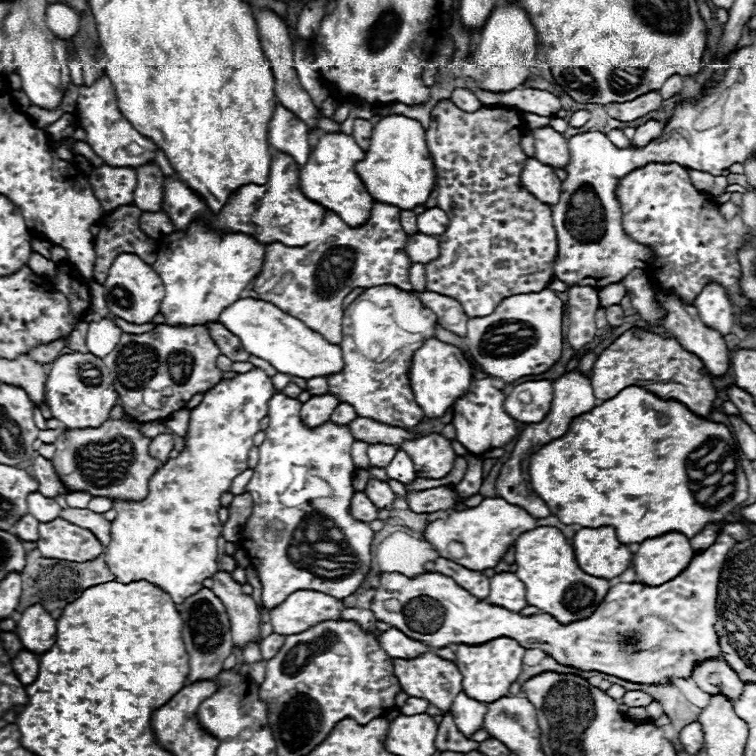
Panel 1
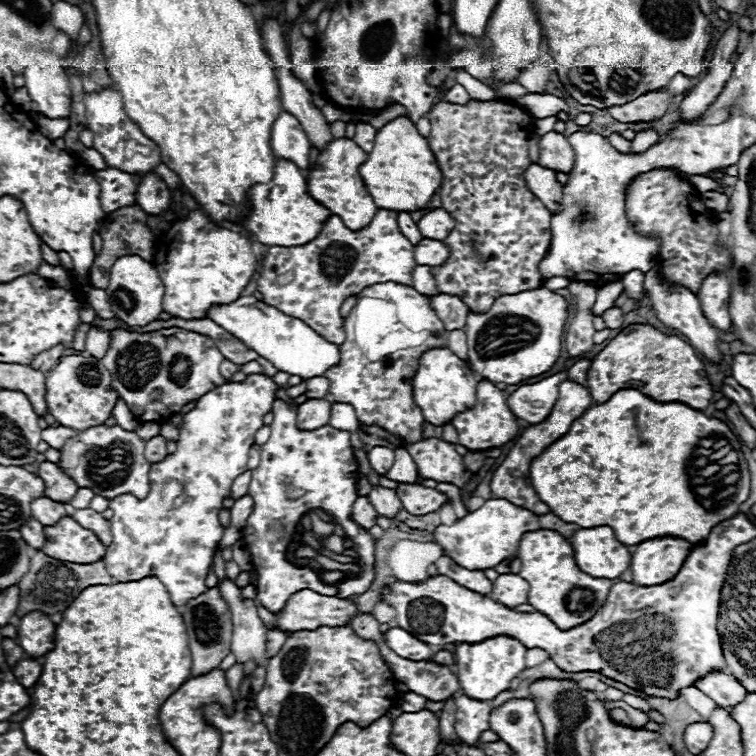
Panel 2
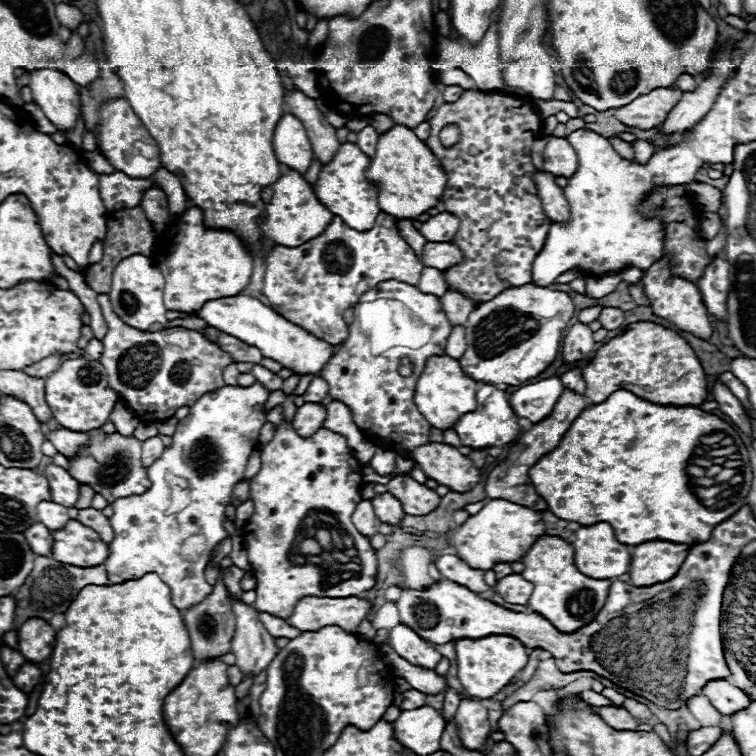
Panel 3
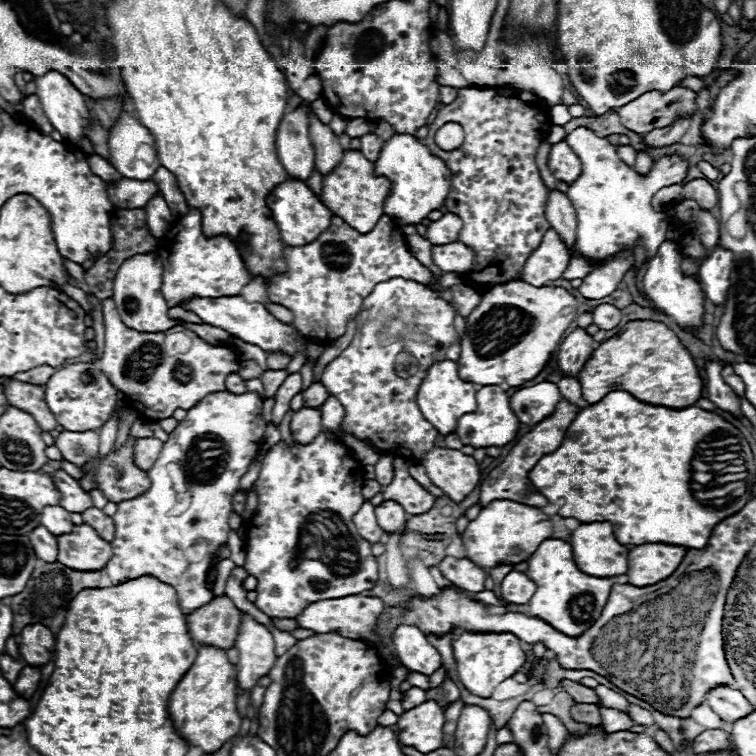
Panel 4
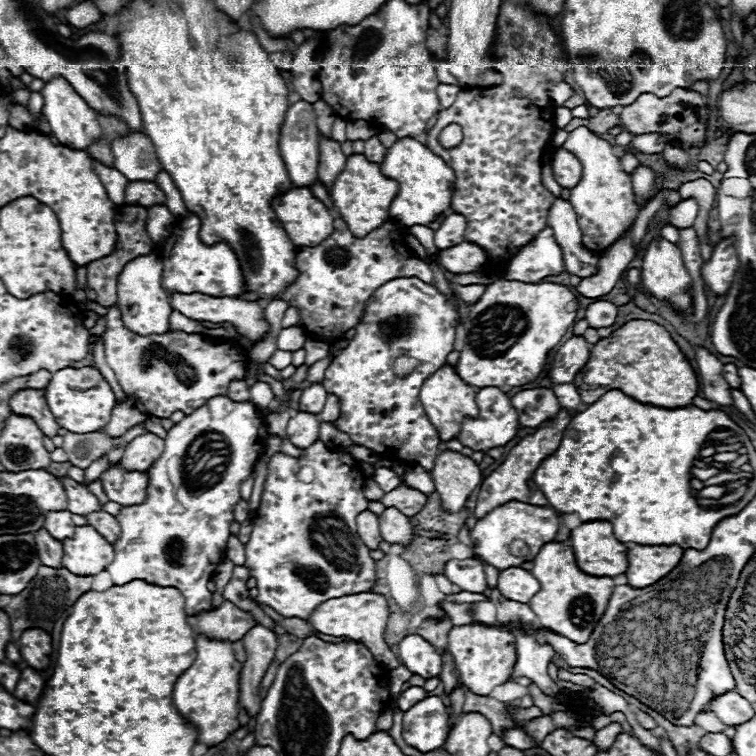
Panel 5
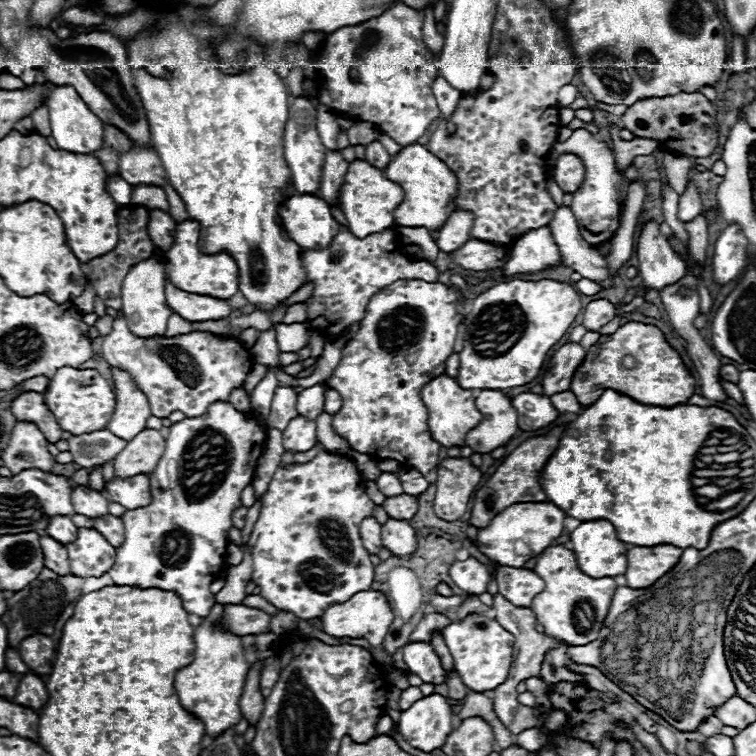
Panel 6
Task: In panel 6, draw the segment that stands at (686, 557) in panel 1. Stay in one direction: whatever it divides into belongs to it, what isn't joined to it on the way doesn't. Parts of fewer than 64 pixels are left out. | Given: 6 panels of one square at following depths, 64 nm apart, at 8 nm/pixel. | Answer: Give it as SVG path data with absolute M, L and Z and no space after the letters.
M672 544L660 546L634 546L626 552L628 568L626 580L630 588L646 588L652 586L660 576L676 566L682 556L682 548Z

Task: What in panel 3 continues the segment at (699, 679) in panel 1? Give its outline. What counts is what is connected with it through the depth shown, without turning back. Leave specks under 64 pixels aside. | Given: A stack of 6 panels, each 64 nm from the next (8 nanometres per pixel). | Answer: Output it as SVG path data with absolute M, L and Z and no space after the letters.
M724 678L710 680L706 686L702 686L702 694L710 698L712 706L722 716L730 716L730 714L742 710L742 706L748 706L748 702L750 702L750 698L746 696L744 690L740 690L738 686L730 684Z

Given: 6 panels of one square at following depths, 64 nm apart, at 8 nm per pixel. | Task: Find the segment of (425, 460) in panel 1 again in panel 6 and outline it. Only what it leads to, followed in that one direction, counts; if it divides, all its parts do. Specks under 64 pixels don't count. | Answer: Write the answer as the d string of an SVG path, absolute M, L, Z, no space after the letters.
M444 458L436 468L434 512L446 520L458 520L466 512L476 486L482 480L480 470L466 458Z

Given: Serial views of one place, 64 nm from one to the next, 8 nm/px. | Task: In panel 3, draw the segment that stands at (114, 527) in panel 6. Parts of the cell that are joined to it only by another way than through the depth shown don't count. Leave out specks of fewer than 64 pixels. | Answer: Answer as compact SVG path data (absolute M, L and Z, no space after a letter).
M84 508L78 512L78 520L84 524L84 526L90 526L92 530L98 532L98 536L102 538L102 542L110 544L112 538L114 538L114 532L112 532L112 526L110 526L110 520L100 512L100 510L94 510L94 508Z

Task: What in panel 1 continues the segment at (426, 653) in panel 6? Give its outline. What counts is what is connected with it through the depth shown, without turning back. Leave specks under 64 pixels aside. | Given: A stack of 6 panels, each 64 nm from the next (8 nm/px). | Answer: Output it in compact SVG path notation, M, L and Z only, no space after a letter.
M388 628L384 632L378 632L378 644L392 658L414 658L414 656L422 654L422 650L428 650L426 644L408 638L398 628Z

